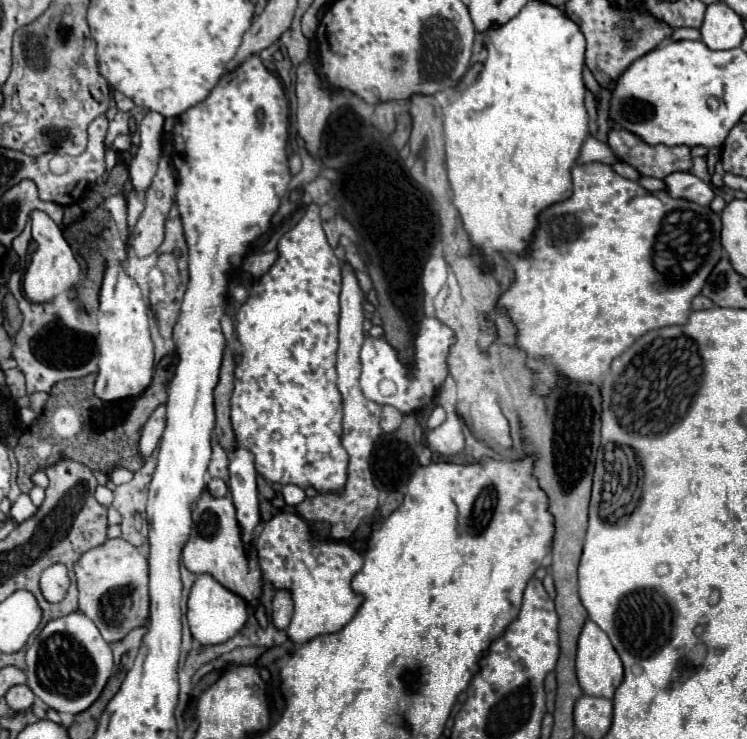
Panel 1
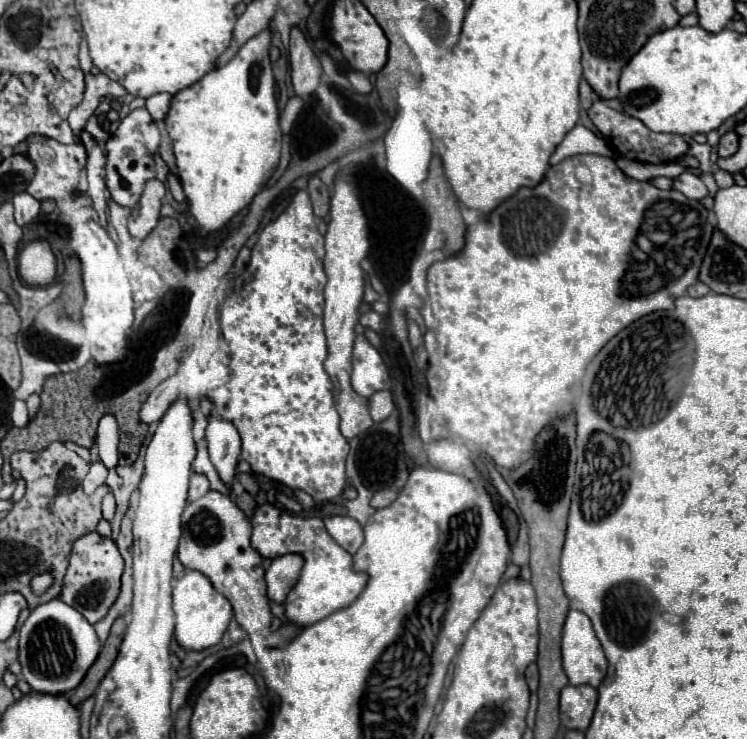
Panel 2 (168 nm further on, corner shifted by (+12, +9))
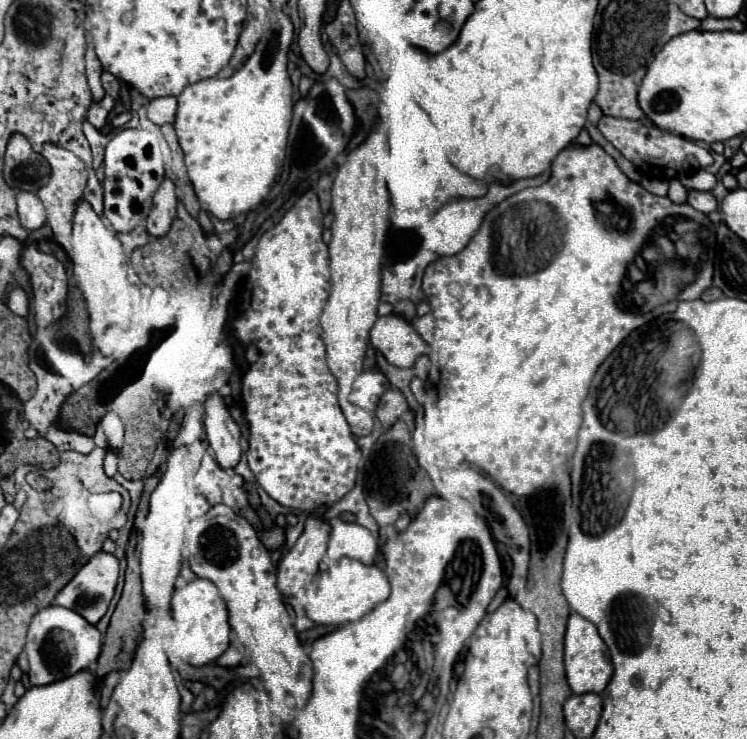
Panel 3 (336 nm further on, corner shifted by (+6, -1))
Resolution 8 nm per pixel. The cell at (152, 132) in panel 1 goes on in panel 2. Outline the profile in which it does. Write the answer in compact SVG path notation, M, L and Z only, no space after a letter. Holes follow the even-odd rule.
M146 109L130 111L118 125L118 129L112 133L112 137L106 141L106 187L110 191L110 197L114 203L122 207L134 207L140 199L146 181L156 177L156 163L154 155L150 155L142 131L146 131L152 125L152 117Z

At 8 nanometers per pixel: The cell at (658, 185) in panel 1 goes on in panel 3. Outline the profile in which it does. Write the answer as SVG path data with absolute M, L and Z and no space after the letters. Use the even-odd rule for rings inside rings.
M670 181L670 191L668 191L668 199L674 201L674 203L686 203L686 187L680 183L680 181Z

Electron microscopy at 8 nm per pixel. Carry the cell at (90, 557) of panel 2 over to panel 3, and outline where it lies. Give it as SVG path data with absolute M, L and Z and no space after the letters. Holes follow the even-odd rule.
M100 551L98 555L94 555L78 573L76 577L56 595L54 605L72 609L76 613L80 613L88 623L96 625L108 611L108 605L114 597L114 589L118 583L118 559L112 553L104 553Z

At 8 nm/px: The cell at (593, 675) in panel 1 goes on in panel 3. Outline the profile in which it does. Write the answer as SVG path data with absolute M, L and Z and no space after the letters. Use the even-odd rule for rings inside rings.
M572 613L568 619L568 627L566 627L566 643L564 643L564 665L566 665L566 679L568 685L572 687L574 693L582 695L582 693L602 693L614 673L614 667L610 663L610 655L608 655L608 647L604 645L604 641L600 639L596 625L590 623L588 619L580 617L578 613Z

